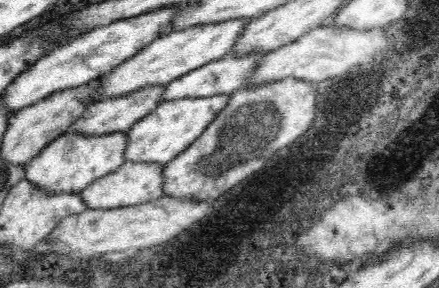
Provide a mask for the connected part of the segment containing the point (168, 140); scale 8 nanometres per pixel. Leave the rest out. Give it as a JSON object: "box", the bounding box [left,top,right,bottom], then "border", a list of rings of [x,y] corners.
{"box":[124,95,231,165],"border":[[[212,95],[210,97],[182,98],[166,101],[158,104],[146,115],[137,121],[126,132],[128,134],[128,147],[124,158],[132,162],[158,162],[166,165],[170,163],[182,151],[186,151],[191,143],[194,143],[202,132],[214,119],[216,115],[228,105],[231,95]]]}

